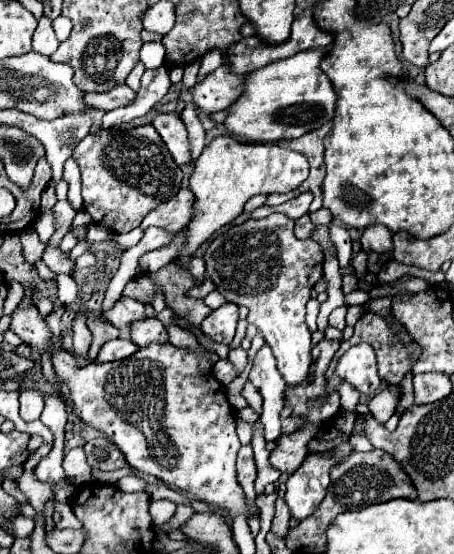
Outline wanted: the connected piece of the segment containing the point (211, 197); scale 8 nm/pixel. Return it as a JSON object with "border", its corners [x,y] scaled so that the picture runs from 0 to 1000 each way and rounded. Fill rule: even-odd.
{"border":[[[502,244],[476,247],[467,258],[454,262],[419,319],[419,345],[427,348],[427,381],[405,417],[405,442],[383,475],[414,486],[432,449],[493,406],[507,406],[537,381],[537,370],[551,356],[568,348],[648,345],[678,319],[678,301],[683,298],[670,280],[661,280],[656,273],[626,269],[610,258],[529,258]]]}

